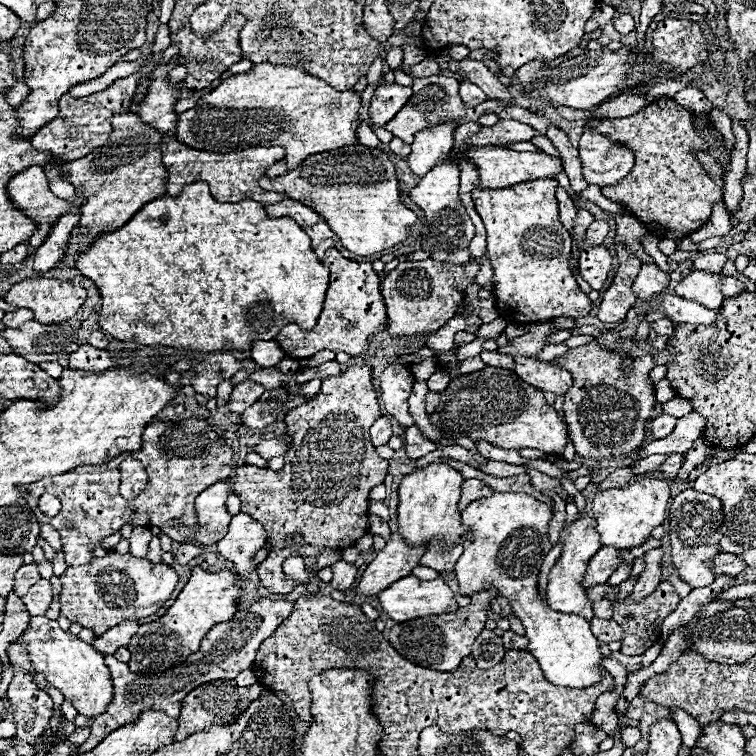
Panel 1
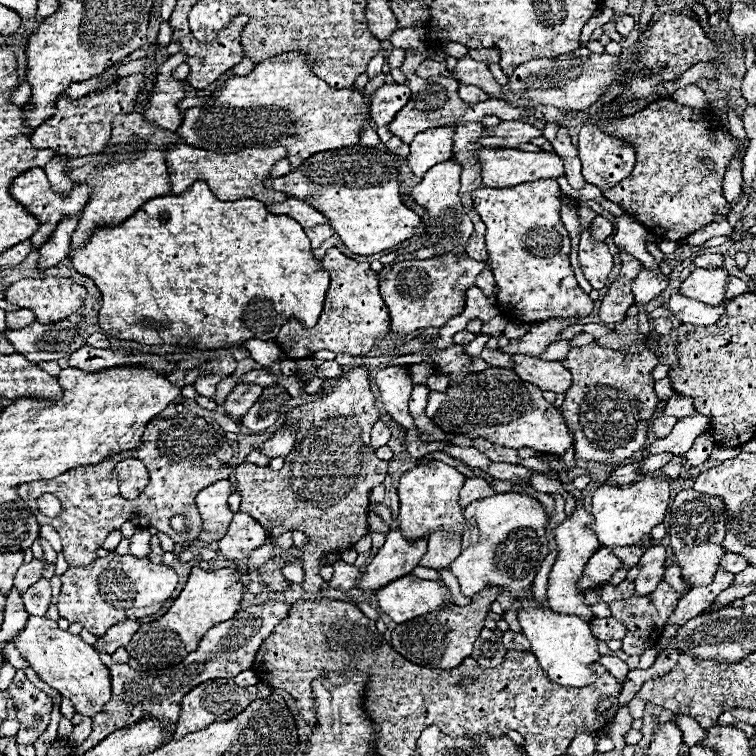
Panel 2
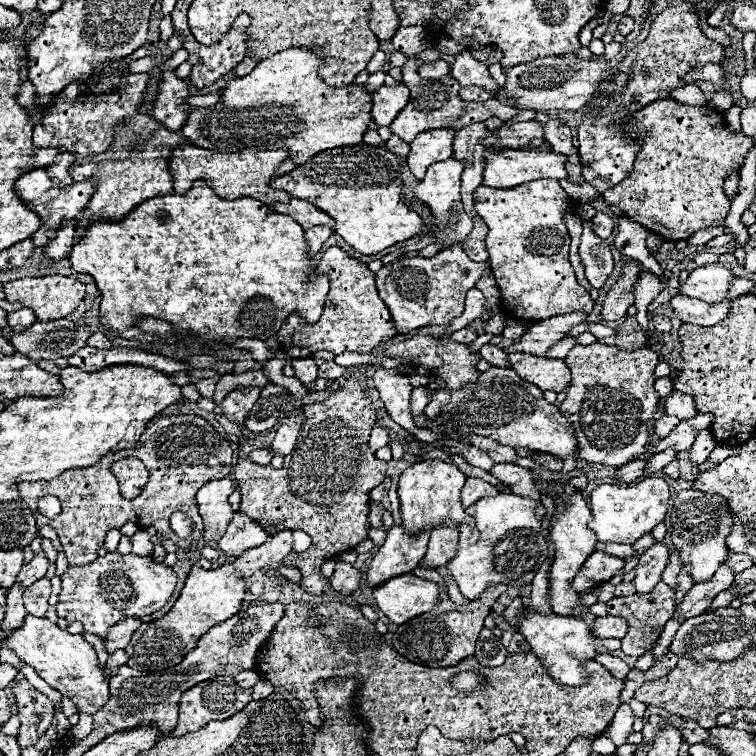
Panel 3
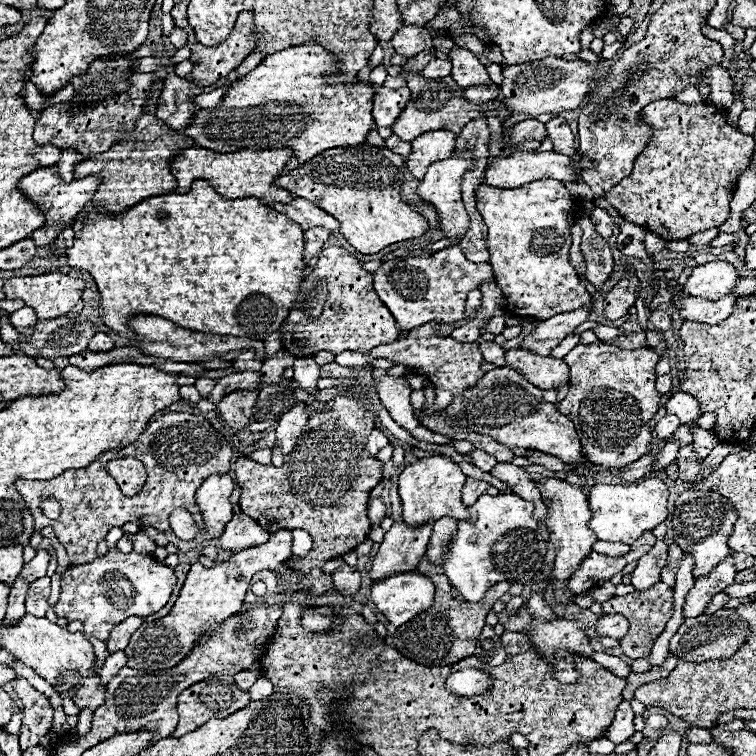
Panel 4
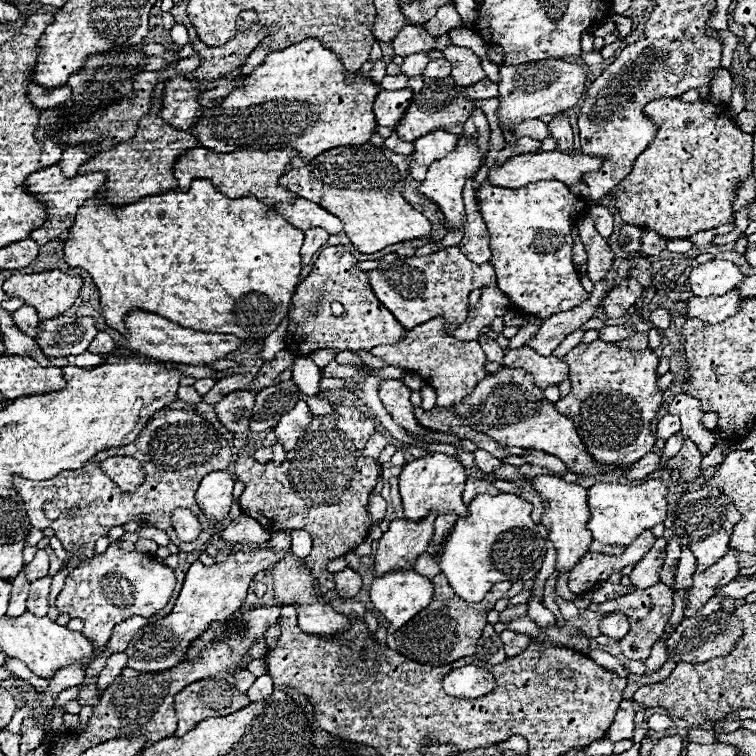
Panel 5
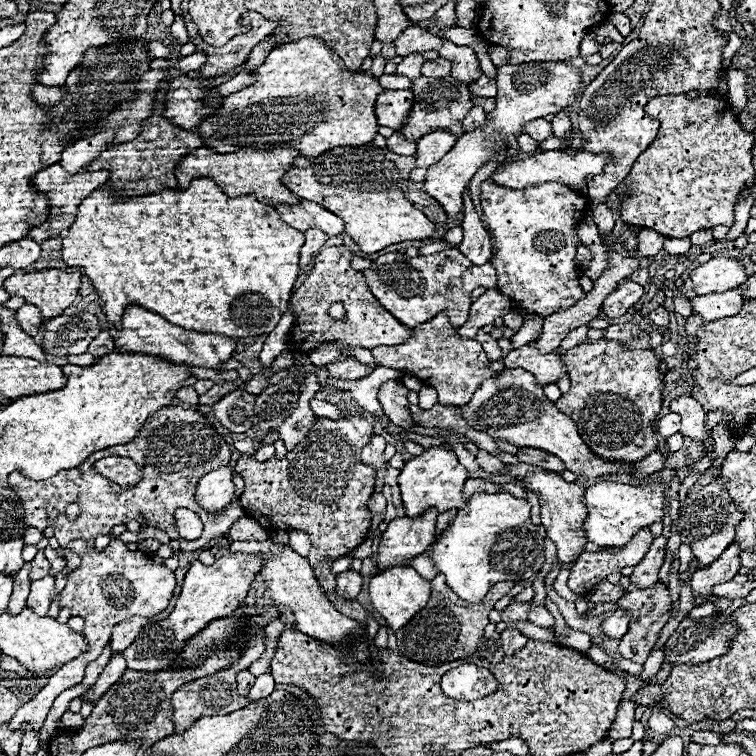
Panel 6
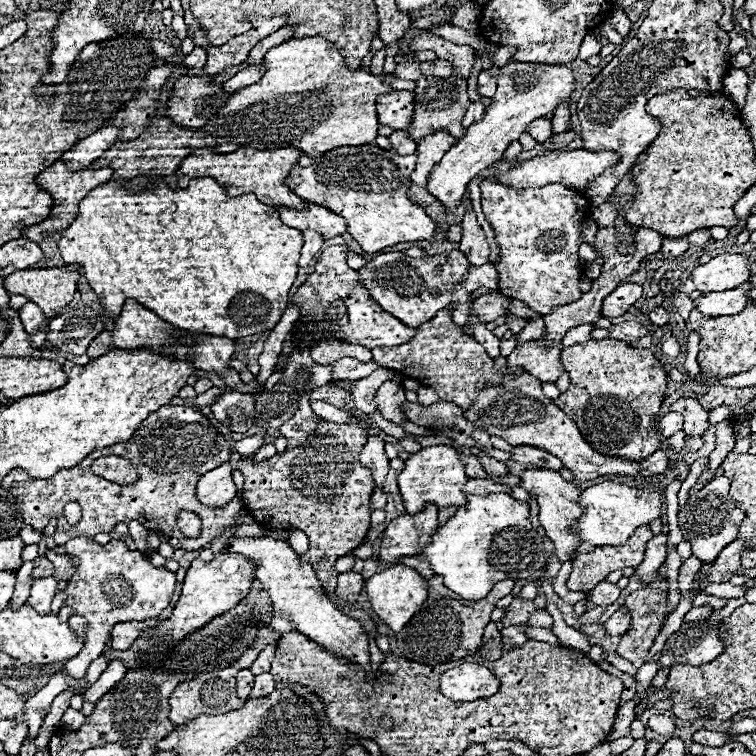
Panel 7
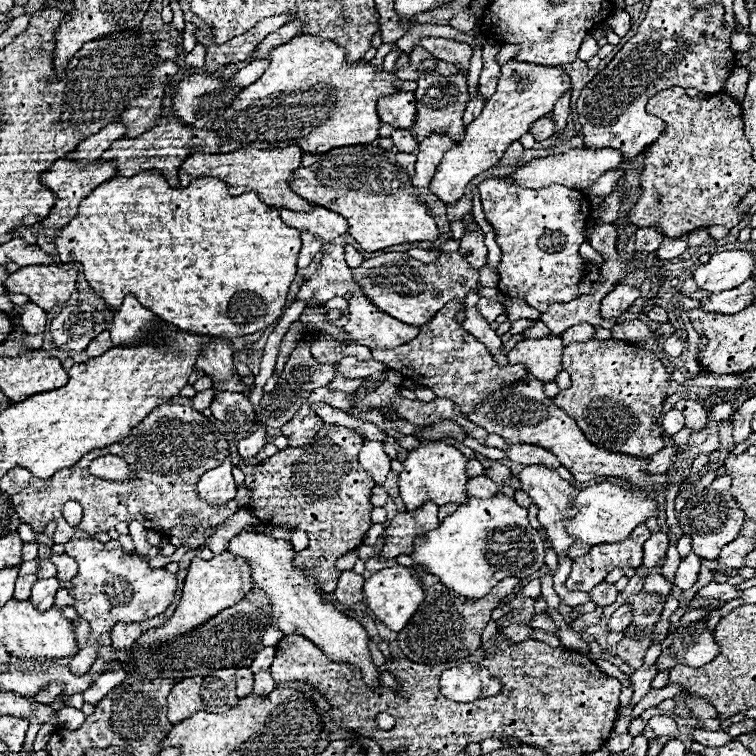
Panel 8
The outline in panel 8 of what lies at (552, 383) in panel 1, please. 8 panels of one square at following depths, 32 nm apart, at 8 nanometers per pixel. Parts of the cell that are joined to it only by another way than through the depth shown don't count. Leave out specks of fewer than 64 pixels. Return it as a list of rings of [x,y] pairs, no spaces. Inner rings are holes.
[[[538,338],[522,340],[506,356],[508,364],[524,364],[528,374],[540,382],[552,382],[562,372],[562,340],[560,338]]]

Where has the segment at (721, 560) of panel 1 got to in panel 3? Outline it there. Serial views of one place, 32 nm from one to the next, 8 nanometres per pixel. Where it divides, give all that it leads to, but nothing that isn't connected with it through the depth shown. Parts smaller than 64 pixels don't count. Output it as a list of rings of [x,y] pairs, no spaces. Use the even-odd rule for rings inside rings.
[[[728,552],[724,564],[730,566],[730,570],[732,570],[734,574],[738,574],[738,572],[750,568],[750,566],[752,566],[752,560],[750,560],[746,554],[734,554],[734,552]]]

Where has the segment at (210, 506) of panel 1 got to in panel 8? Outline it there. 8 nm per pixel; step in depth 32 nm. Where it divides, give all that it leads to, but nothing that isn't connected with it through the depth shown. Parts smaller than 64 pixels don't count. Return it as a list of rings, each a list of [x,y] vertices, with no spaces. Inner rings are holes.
[[[226,458],[218,468],[202,474],[202,478],[198,480],[196,492],[204,502],[208,502],[212,506],[220,506],[220,504],[230,502],[236,496],[236,484],[232,478],[230,458]]]

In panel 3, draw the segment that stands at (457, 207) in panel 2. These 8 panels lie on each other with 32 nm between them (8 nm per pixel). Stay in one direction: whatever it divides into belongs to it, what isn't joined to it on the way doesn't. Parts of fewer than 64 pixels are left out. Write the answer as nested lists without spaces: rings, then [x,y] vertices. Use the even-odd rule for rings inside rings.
[[[450,158],[450,160],[444,160],[444,162],[436,162],[434,166],[430,166],[430,170],[426,172],[426,176],[420,180],[420,184],[414,188],[414,196],[430,208],[432,212],[432,224],[426,226],[422,230],[422,234],[418,234],[416,238],[412,240],[406,240],[390,250],[394,252],[418,252],[420,248],[428,246],[428,244],[434,244],[434,242],[442,242],[442,248],[440,250],[446,250],[446,248],[452,248],[452,246],[462,246],[462,242],[468,238],[468,234],[472,232],[472,218],[464,212],[464,206],[460,202],[460,174],[464,170],[464,162],[458,162],[456,158]],[[426,234],[432,234],[434,238],[426,238]]]

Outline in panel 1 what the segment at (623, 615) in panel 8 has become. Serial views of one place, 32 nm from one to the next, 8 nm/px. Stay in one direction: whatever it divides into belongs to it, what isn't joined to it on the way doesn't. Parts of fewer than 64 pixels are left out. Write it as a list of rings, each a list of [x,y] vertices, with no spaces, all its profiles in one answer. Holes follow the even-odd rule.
[[[592,618],[592,632],[594,636],[608,644],[608,642],[614,642],[614,640],[620,640],[622,638],[622,626],[618,626],[614,620],[602,620],[602,618]]]

